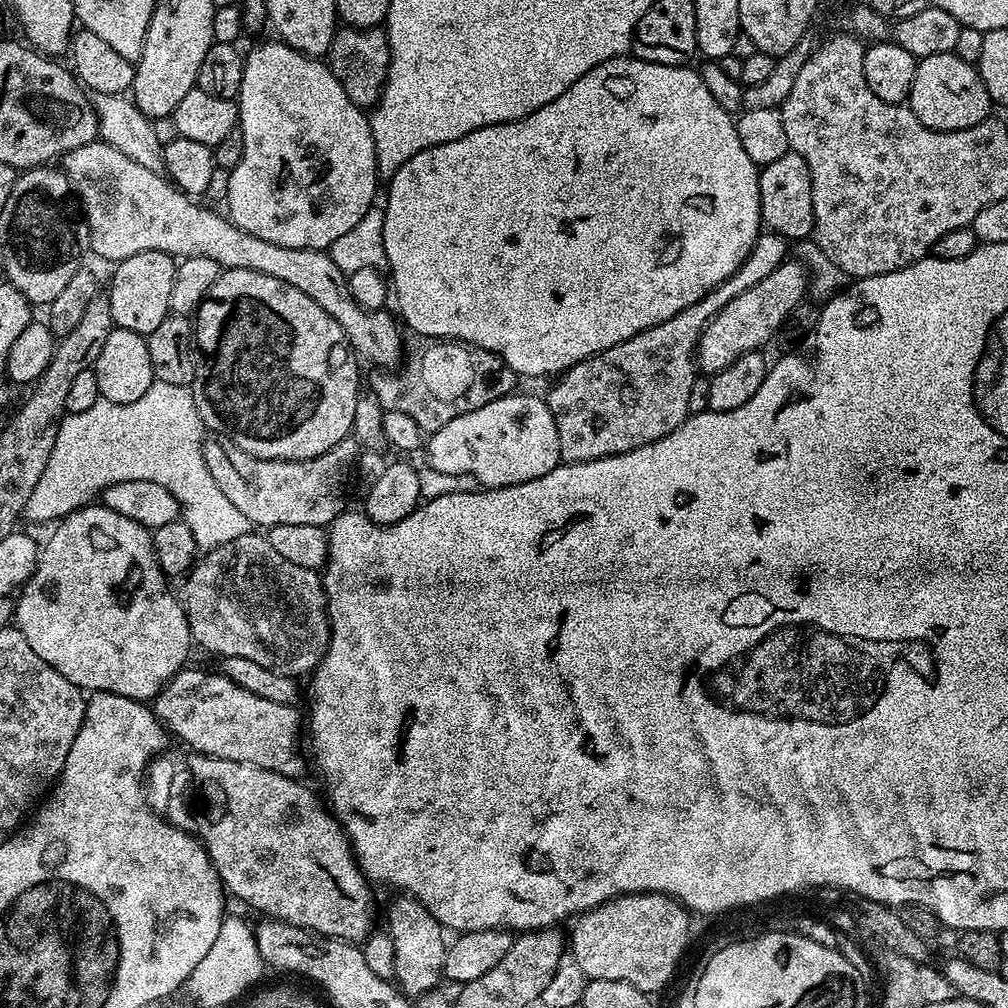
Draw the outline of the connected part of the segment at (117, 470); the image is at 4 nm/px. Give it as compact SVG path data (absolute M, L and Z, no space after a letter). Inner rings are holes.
M161 380L153 382L138 402L115 404L102 398L82 414L69 412L58 426L50 462L46 462L34 494L26 498L23 519L51 525L93 503L112 484L145 480L158 482L174 494L197 549L209 550L234 542L234 538L249 535L250 525L246 514L240 513L218 490L218 482L210 478L204 457L205 435L191 391Z

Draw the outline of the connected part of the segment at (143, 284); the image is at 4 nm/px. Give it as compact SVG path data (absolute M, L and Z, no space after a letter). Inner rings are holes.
M158 250L128 256L115 265L112 281L106 284L112 323L147 338L170 315L170 290L174 286L177 261Z

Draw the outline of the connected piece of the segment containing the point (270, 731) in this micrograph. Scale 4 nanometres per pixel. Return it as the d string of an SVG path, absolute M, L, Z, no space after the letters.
M185 666L176 675L168 679L154 697L154 711L161 724L173 737L192 747L193 753L210 758L226 758L226 762L246 762L250 766L262 766L262 770L274 770L283 776L303 777L304 756L300 753L302 740L302 716L290 704L270 702L267 698L258 698L250 690L242 690L238 682L226 678L219 671L203 672L200 668Z

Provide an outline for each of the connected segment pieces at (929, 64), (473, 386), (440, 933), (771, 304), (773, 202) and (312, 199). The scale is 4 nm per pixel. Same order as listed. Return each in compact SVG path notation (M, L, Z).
M955 52L919 57L906 104L912 109L918 122L922 122L922 126L939 132L978 126L978 122L989 119L991 112L988 111L993 111L994 108L977 65L962 62L962 58L958 58Z
M409 335L404 340L402 363L395 370L376 370L366 380L367 391L375 398L385 412L402 410L402 414L410 414L414 422L425 434L442 430L446 422L454 422L462 414L470 414L470 410L478 410L478 406L486 406L486 402L511 395L517 388L518 377L510 366L504 364L500 356L481 348L471 348L459 340L449 340L442 336Z
M396 894L388 904L388 936L392 939L390 954L396 967L395 983L409 998L424 996L441 983L446 951L446 929L422 906L422 902L407 894Z
M795 258L785 259L771 274L762 278L762 282L754 282L754 286L726 302L726 306L722 306L722 310L718 310L716 317L704 327L694 353L699 371L711 374L726 370L726 366L730 366L730 362L738 362L742 354L763 349L763 344L775 337L794 306L805 303L809 292L808 271L804 265Z
M789 150L782 158L760 168L760 218L769 232L777 232L789 242L807 240L814 226L814 198L810 166L802 154Z
M271 38L265 44L252 48L244 56L244 73L242 74L242 86L238 97L240 119L238 127L244 139L241 150L241 158L229 174L229 192L226 201L227 215L233 224L242 230L262 238L266 242L274 242L278 246L294 246L295 248L319 248L327 250L342 234L347 234L359 220L362 214L366 214L377 203L376 200L376 151L374 150L374 138L372 137L372 125L369 117L357 104L350 102L346 90L342 90L342 82L334 78L332 69L323 59L315 56L307 56L279 39Z

